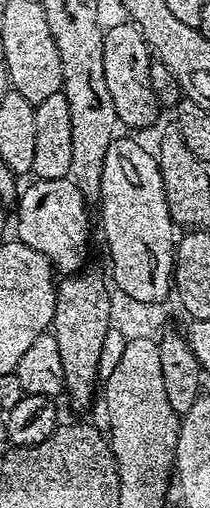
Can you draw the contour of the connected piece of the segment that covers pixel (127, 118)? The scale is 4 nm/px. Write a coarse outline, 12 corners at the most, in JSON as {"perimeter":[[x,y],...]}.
{"perimeter":[[133,22],[107,26],[104,80],[117,122],[150,127],[152,52]]}

